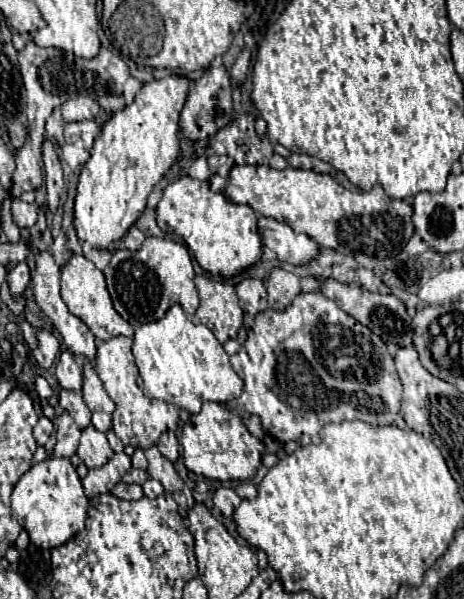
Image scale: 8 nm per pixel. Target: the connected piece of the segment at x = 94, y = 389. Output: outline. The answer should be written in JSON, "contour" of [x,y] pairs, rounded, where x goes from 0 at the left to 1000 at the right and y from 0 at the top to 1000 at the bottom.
{"contour":[[[183,598],[179,604],[179,668],[192,678],[200,698],[196,708],[213,721],[231,721],[239,715],[239,691],[248,684],[248,671],[231,661],[209,621],[200,618],[200,608]]]}

